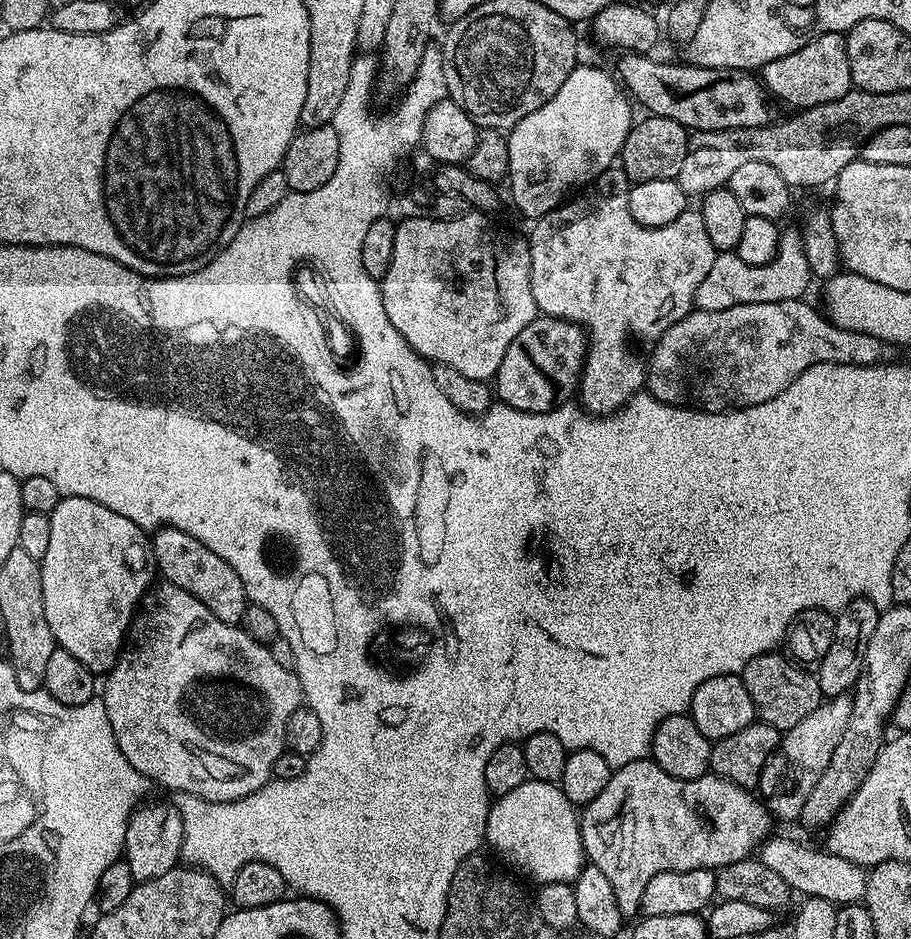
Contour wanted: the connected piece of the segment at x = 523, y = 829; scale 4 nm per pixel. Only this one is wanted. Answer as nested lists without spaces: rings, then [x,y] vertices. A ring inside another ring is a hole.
[[[529,778],[522,786],[510,790],[510,794],[499,797],[489,807],[488,821],[484,831],[487,847],[492,847],[508,864],[513,864],[520,872],[525,872],[537,885],[550,882],[572,884],[586,863],[582,838],[580,837],[580,818],[577,809],[566,798],[559,786]]]

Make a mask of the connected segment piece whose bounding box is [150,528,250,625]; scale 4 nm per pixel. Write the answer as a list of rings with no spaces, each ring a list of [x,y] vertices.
[[[158,528],[151,533],[152,558],[154,568],[160,572],[167,583],[178,586],[186,590],[186,594],[194,594],[214,618],[222,618],[222,622],[227,624],[239,625],[242,614],[250,603],[242,578],[234,574],[234,566],[230,562],[222,562],[214,550],[209,550],[207,546],[202,546],[198,538],[190,538],[177,528]]]

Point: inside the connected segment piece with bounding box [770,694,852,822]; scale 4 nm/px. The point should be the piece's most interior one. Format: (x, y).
(808, 746)

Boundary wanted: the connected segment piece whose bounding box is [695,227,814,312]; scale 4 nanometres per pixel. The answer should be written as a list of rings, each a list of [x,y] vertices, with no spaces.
[[[785,227],[780,233],[780,246],[776,258],[762,266],[750,266],[742,262],[735,252],[722,252],[714,258],[714,266],[702,278],[696,291],[695,307],[701,312],[730,310],[732,306],[742,306],[750,302],[786,302],[799,300],[805,295],[808,283],[813,283],[812,270],[806,260],[804,237],[801,229]]]

